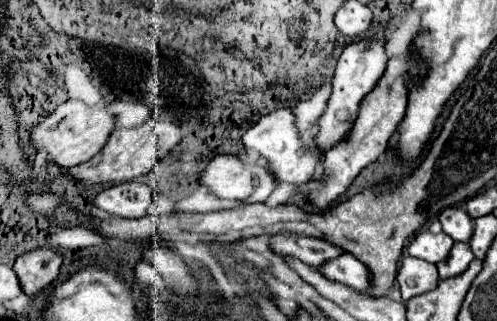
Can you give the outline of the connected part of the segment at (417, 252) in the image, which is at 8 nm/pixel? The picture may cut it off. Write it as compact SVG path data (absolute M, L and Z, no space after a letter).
M420 230L414 238L412 238L412 244L408 248L410 256L414 258L422 258L426 262L440 262L448 256L450 248L452 248L454 240L450 240L450 236L446 236L444 232L440 234L432 234L428 230Z

